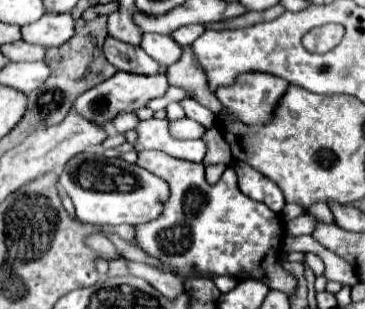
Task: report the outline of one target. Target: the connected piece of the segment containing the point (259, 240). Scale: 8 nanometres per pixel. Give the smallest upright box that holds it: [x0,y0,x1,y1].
[137,151,297,293]

